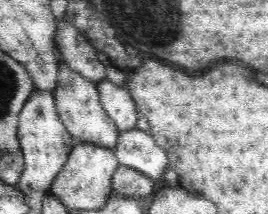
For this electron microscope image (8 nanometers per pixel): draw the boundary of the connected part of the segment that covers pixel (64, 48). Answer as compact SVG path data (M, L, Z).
M66 20L59 22L62 64L94 83L106 79L106 66L98 59L93 43L82 36L78 29L68 25Z

